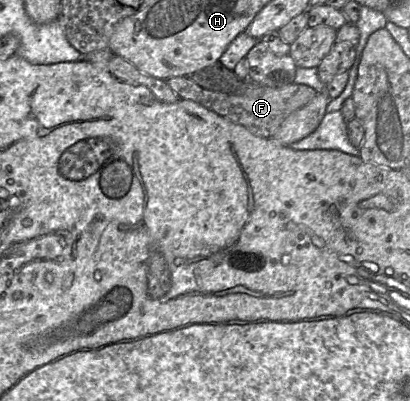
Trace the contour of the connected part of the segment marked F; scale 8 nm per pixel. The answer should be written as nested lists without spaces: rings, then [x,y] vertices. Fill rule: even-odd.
[[[174,77],[166,82],[180,98],[194,101],[263,138],[271,138],[291,113],[308,104],[317,94],[312,87],[296,83],[271,88],[245,80],[238,93],[224,94],[206,90],[189,77]]]

